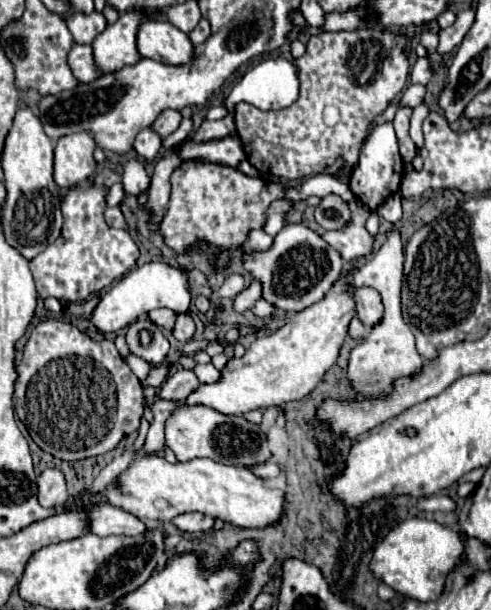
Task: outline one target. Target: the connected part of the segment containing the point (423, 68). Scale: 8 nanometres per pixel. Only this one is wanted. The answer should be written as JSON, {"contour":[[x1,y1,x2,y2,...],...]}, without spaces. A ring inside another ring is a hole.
{"contour":[[417,59,417,63,411,69,411,83,429,83,433,71,429,71,429,59]]}

